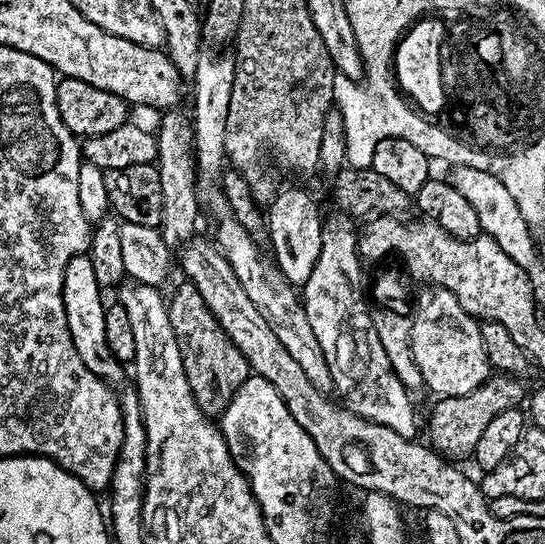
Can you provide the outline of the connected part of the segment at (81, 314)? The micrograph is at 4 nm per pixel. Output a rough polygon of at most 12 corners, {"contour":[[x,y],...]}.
{"contour":[[89,256],[65,266],[63,305],[81,362],[119,386],[105,342],[104,293]]}

